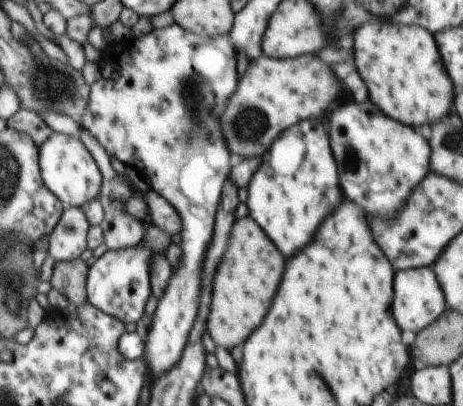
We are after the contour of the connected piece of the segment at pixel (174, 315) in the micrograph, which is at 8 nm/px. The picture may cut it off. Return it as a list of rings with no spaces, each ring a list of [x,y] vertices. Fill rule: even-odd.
[[[174,23],[166,28],[156,28],[150,33],[137,37],[128,37],[112,41],[109,46],[102,52],[102,61],[100,62],[100,70],[102,78],[90,85],[90,94],[86,110],[80,119],[81,127],[90,133],[90,136],[94,136],[94,140],[104,148],[108,153],[108,156],[118,158],[121,162],[124,162],[126,166],[131,166],[146,174],[150,186],[154,189],[162,198],[168,200],[172,204],[172,208],[178,212],[180,220],[182,220],[182,232],[180,232],[180,262],[178,266],[173,268],[172,278],[168,280],[168,286],[162,294],[162,298],[158,300],[156,310],[153,313],[152,324],[149,327],[145,341],[145,348],[143,352],[143,359],[147,366],[148,376],[152,378],[152,382],[156,382],[162,374],[166,374],[168,370],[172,370],[178,362],[180,362],[180,356],[186,348],[189,334],[196,322],[196,316],[198,316],[198,308],[200,308],[200,294],[202,294],[202,266],[204,266],[204,254],[212,242],[212,236],[214,234],[215,218],[218,205],[220,204],[220,196],[222,196],[222,189],[226,179],[229,178],[230,169],[234,163],[233,157],[228,150],[228,144],[222,136],[222,130],[220,128],[220,116],[224,114],[226,104],[228,104],[228,98],[234,94],[235,88],[238,88],[238,75],[236,71],[236,52],[234,46],[231,46],[230,35],[217,36],[216,38],[206,38],[205,36],[199,36],[196,33],[187,31],[182,26]]]

